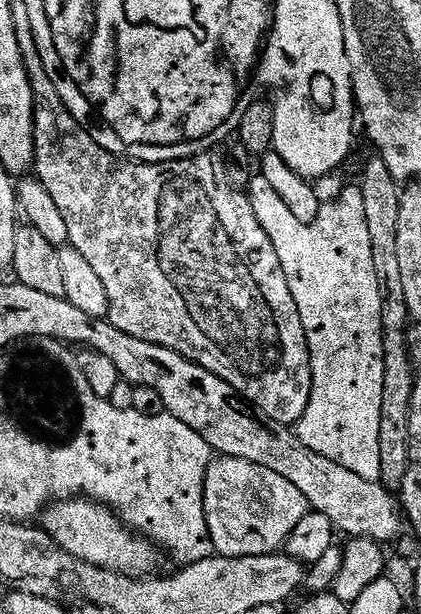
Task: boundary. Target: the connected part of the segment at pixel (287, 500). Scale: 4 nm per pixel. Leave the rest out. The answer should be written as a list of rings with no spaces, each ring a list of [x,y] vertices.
[[[228,455],[212,458],[209,469],[205,473],[203,508],[209,537],[215,546],[215,555],[225,558],[276,554],[280,549],[286,548],[287,538],[293,533],[293,529],[297,529],[297,525],[301,525],[301,521],[307,516],[309,510],[305,493],[301,493],[301,489],[297,489],[293,481],[285,481],[281,473],[265,465],[257,465],[253,461],[245,461],[241,457]]]

